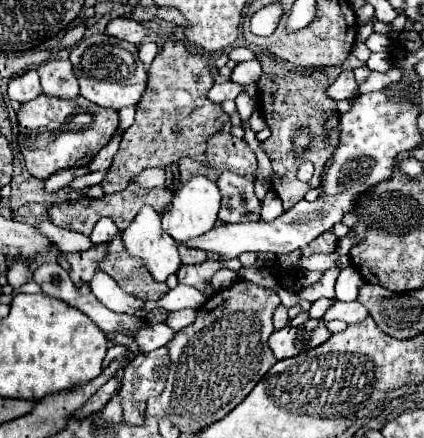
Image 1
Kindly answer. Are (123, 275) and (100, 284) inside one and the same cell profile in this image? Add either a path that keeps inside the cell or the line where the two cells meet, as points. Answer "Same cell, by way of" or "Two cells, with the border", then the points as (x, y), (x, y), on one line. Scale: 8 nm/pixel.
Two cells, with the border (99, 270), (110, 275), (124, 291), (131, 293), (131, 296), (139, 297), (139, 300), (157, 302)

